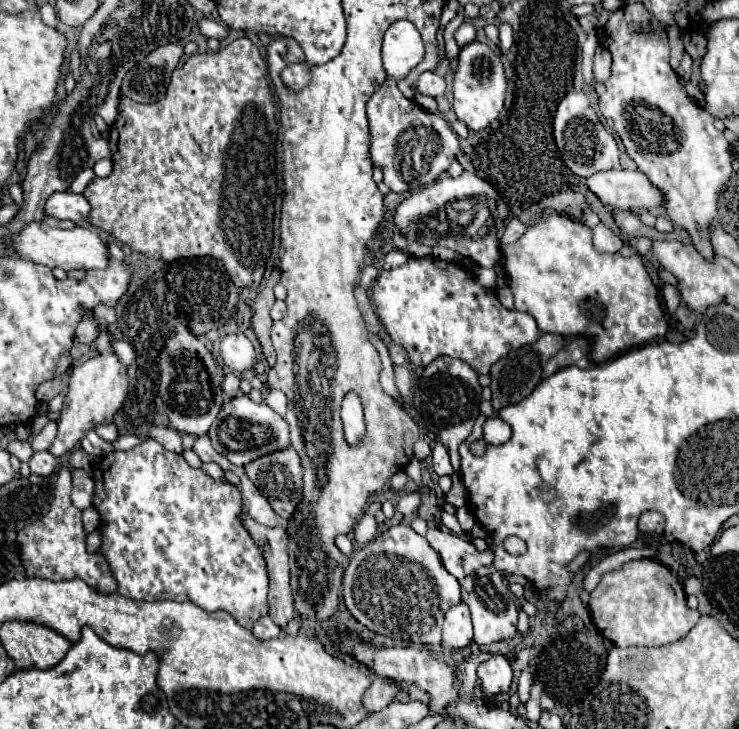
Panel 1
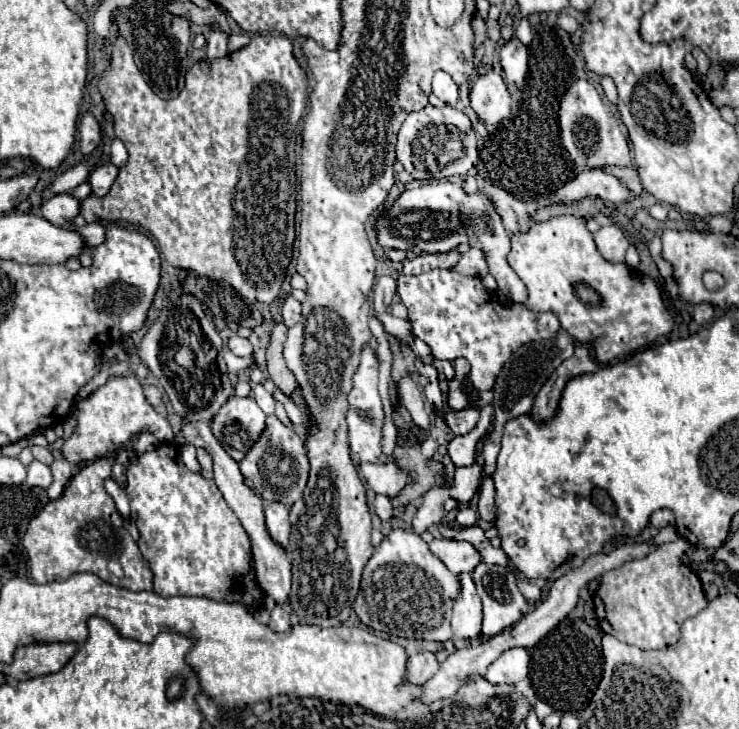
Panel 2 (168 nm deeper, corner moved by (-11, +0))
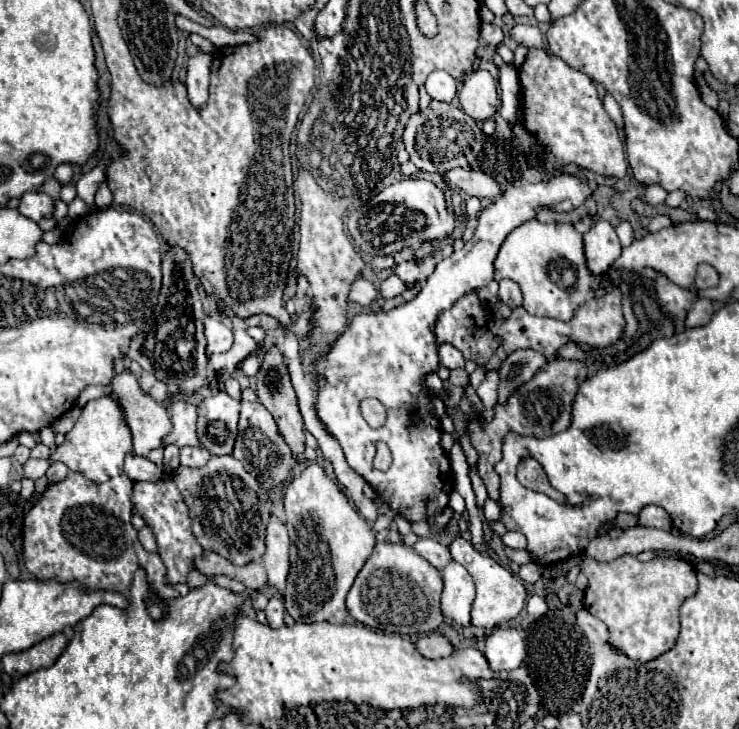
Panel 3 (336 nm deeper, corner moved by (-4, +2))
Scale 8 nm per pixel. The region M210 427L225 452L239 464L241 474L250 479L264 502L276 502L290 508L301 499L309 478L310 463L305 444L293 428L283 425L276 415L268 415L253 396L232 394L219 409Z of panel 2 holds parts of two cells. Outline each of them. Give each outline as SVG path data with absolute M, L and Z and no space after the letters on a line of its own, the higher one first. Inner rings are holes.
M232 394L215 415L214 421L210 421L210 427L225 452L239 464L266 432L267 419L267 414L253 396L237 397Z
M268 415L267 429L239 463L241 474L250 479L264 502L276 502L290 508L301 499L309 478L310 463L305 444L293 428L283 425L276 415Z

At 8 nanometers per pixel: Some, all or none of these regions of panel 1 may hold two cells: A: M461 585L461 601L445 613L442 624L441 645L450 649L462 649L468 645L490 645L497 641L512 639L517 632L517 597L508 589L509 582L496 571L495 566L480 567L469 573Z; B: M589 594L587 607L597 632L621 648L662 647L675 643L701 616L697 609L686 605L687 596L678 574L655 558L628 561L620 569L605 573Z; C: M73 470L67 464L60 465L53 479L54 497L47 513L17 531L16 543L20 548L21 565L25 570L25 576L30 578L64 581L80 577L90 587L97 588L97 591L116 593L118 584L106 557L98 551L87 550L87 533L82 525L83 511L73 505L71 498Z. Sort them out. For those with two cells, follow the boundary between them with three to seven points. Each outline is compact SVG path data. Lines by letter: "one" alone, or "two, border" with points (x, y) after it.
A: two, border (461, 599), (469, 609), (472, 624), (472, 641), (474, 644)
B: one
C: one

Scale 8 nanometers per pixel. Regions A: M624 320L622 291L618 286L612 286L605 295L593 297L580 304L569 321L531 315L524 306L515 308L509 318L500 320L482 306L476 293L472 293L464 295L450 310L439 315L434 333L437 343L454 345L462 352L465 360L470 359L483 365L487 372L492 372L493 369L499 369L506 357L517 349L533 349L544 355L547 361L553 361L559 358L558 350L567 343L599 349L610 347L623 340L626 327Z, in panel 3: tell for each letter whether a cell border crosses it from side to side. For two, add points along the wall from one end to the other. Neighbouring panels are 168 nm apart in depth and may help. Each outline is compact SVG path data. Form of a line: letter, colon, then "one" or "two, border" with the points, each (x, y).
A: one

